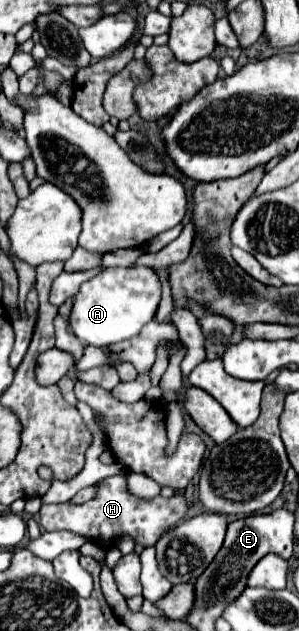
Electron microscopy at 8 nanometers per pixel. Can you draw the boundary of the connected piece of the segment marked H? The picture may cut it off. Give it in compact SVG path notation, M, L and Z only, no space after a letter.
M125 474L107 477L99 483L97 495L83 503L83 505L73 505L73 503L61 503L61 505L41 505L39 511L39 525L45 531L59 531L67 529L79 535L85 535L93 541L99 541L105 547L113 545L113 539L121 535L131 535L137 543L149 547L155 545L167 529L171 529L177 521L181 521L187 513L187 503L181 495L173 495L171 499L163 499L157 495L151 501L139 499L127 491L127 476Z

